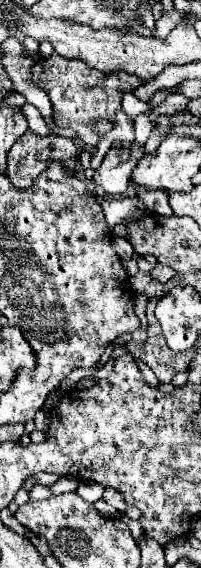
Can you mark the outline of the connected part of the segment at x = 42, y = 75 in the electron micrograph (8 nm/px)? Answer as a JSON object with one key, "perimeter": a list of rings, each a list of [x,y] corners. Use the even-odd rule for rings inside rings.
{"perimeter":[[[52,53],[46,59],[40,59],[32,67],[32,81],[38,83],[42,89],[46,89],[52,107],[54,107],[54,121],[58,127],[70,127],[76,131],[76,135],[86,143],[86,145],[98,145],[100,135],[92,129],[94,121],[98,117],[108,117],[110,121],[116,119],[116,113],[120,111],[120,103],[126,91],[134,93],[144,81],[136,75],[128,73],[112,73],[112,75],[102,75],[100,71],[84,65],[80,59],[66,59],[60,57],[58,53]]]}

